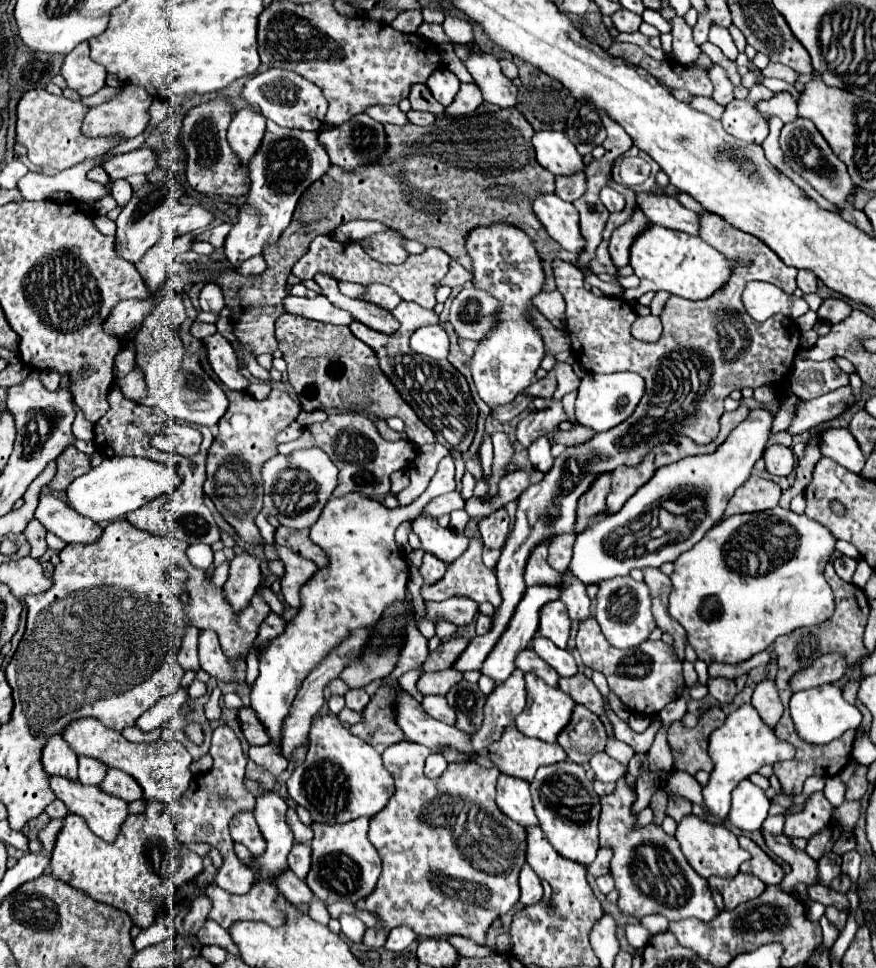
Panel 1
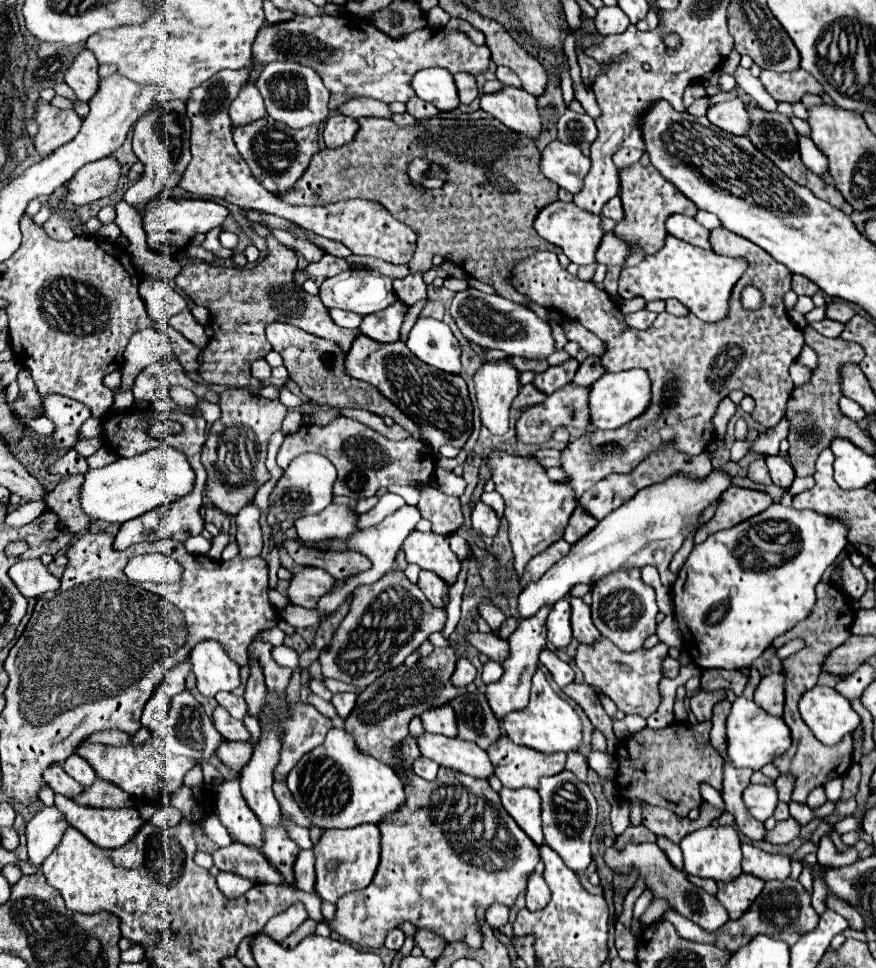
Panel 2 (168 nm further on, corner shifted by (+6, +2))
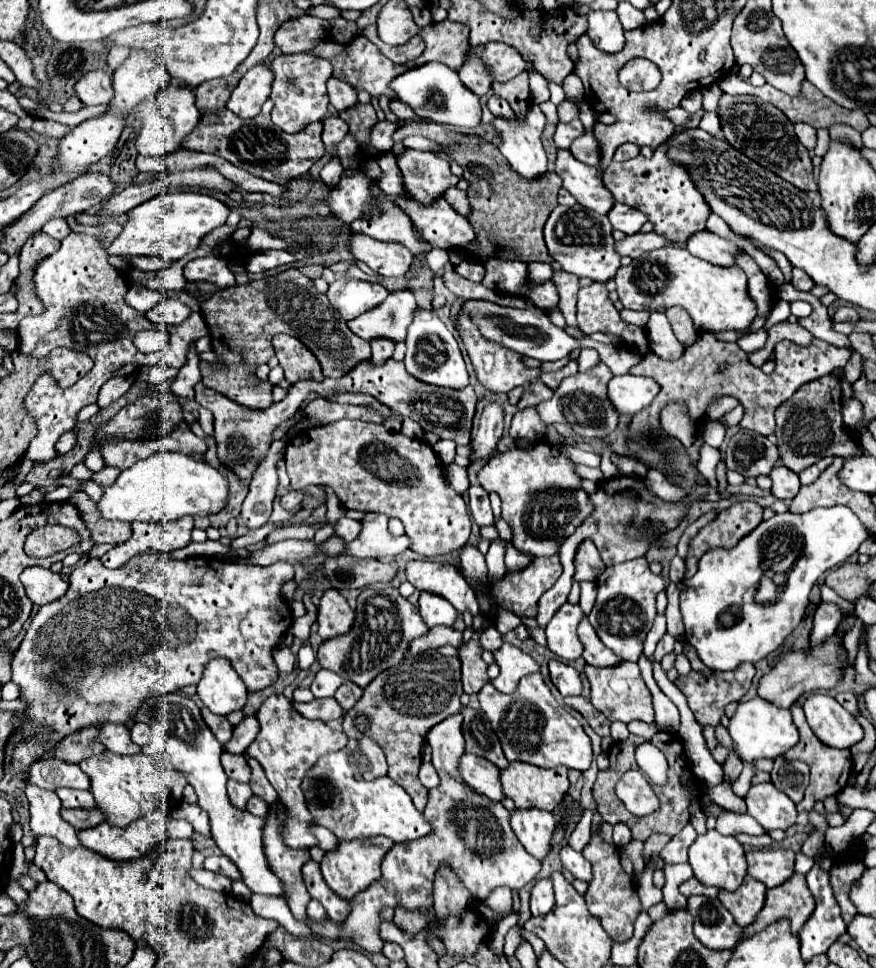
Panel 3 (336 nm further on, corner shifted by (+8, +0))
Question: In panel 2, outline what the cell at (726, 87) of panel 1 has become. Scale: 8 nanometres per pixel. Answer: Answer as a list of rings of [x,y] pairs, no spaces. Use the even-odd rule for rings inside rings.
[[[702,96],[702,98],[696,98],[692,102],[692,106],[688,108],[688,112],[694,114],[694,116],[704,116],[708,108],[710,108],[710,98],[708,96]]]

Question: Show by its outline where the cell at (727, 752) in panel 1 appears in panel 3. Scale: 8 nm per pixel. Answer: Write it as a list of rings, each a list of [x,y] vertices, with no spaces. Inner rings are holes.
[[[754,696],[752,700],[744,702],[738,706],[736,714],[730,718],[730,726],[728,726],[728,732],[734,740],[734,744],[738,746],[740,754],[742,754],[742,760],[744,760],[744,770],[742,774],[738,776],[738,780],[732,784],[732,790],[736,796],[744,798],[748,788],[750,788],[750,780],[754,776],[754,762],[760,760],[760,758],[776,758],[776,756],[782,756],[786,754],[792,746],[796,746],[798,742],[798,730],[792,722],[792,714],[790,710],[784,710],[784,708],[778,708],[774,706],[772,702],[760,698],[760,696]]]

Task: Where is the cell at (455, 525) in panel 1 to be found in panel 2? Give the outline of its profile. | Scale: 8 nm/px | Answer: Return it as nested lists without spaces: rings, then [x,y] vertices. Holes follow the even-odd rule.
[[[452,532],[450,534],[450,546],[454,548],[454,552],[458,554],[460,560],[464,560],[468,556],[468,546],[466,546],[466,540],[458,534],[458,532]]]

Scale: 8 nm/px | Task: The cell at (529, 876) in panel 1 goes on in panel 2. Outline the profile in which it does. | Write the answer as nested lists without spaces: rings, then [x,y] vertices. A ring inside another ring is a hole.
[[[532,872],[528,876],[528,884],[526,884],[526,908],[528,910],[544,908],[546,900],[550,900],[550,888],[546,888],[546,882],[542,880],[542,874]]]

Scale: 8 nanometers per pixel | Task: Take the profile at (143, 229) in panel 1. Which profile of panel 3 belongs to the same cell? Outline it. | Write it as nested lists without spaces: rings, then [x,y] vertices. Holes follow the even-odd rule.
[[[170,78],[164,86],[164,90],[158,92],[156,106],[152,108],[150,116],[142,120],[142,130],[136,140],[136,150],[142,156],[160,156],[164,158],[168,152],[174,152],[180,148],[180,142],[194,130],[196,122],[200,120],[200,112],[196,108],[196,96],[194,90],[180,78]]]

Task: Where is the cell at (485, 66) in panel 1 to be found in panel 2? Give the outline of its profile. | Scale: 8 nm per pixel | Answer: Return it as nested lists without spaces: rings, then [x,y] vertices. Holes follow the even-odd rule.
[[[502,84],[502,90],[480,98],[480,108],[490,112],[510,130],[528,134],[532,140],[542,130],[536,112],[536,98],[522,88]]]

